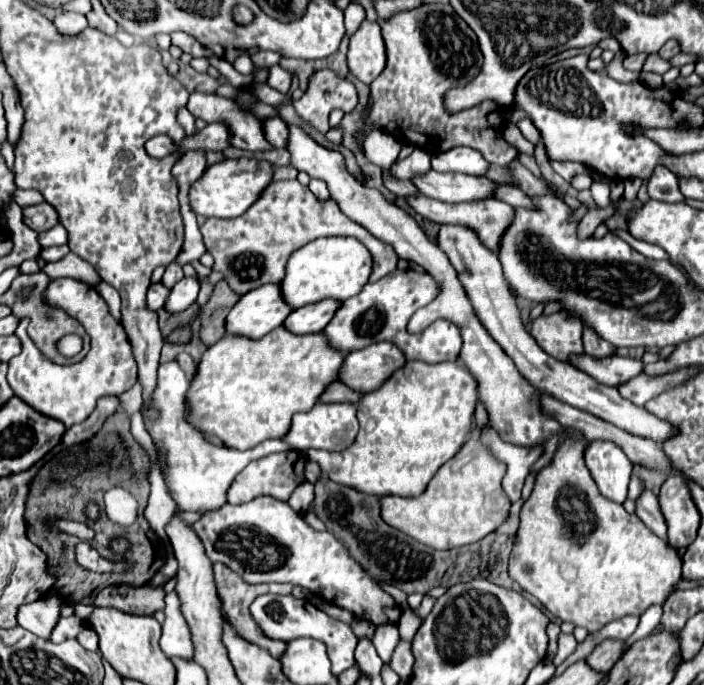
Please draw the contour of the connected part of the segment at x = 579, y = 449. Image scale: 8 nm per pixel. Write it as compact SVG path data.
M563 434L563 442L555 452L553 462L537 474L531 498L521 508L509 574L557 618L575 622L589 632L597 632L611 620L641 616L651 604L663 604L673 592L673 584L681 580L681 558L673 548L665 546L665 542L657 538L637 514L627 514L621 504L601 496L583 462L587 444L587 440L573 440Z

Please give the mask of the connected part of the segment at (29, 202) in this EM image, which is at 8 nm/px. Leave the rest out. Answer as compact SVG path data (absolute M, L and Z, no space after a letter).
M17 190L15 192L15 202L25 208L25 206L33 206L33 204L41 204L43 198L37 190Z

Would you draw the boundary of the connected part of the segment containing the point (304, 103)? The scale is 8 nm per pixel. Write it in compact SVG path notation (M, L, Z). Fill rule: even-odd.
M325 68L309 76L307 90L293 106L303 120L311 122L321 132L327 132L331 110L341 108L343 112L351 112L357 106L357 90L353 82Z

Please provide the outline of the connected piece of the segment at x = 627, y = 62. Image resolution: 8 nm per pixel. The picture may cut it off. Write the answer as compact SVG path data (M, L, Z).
M647 54L625 56L625 58L623 58L623 66L625 66L627 70L635 70L635 72L639 72L639 70L641 70L641 66L643 66L643 62L645 62L645 58L647 58Z

